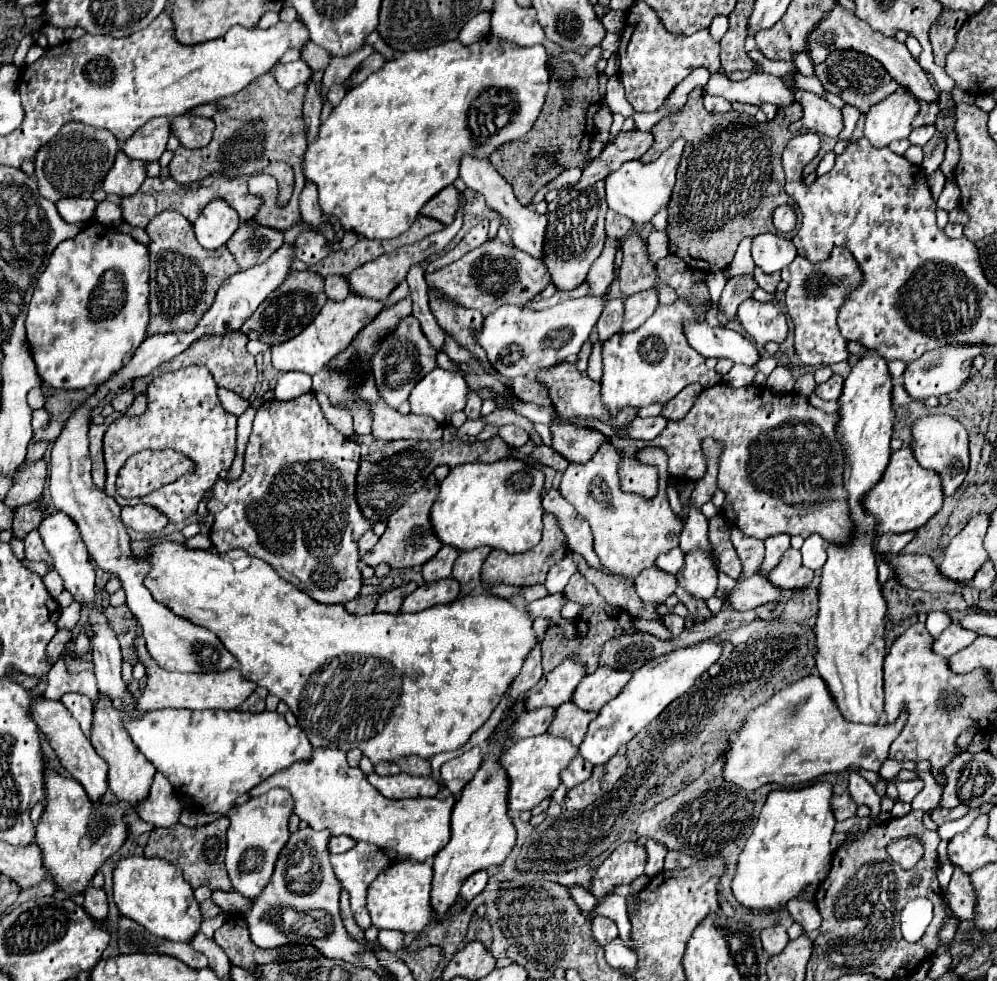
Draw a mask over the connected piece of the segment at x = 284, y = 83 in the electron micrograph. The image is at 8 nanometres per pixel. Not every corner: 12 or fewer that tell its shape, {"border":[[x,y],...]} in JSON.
{"border":[[306,62],[276,64],[270,74],[284,90],[306,84],[312,70]]}

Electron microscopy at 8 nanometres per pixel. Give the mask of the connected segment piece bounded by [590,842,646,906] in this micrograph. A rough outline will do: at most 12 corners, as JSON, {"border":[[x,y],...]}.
{"border":[[620,844],[596,870],[598,902],[644,874],[646,850]]}

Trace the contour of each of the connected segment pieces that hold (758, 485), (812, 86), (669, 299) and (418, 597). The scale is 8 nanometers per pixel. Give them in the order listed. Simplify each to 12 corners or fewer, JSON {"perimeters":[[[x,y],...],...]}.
{"perimeters":[[[766,386],[702,390],[646,446],[746,536],[848,544],[840,414]],[[794,76],[792,88],[802,88],[814,94],[824,94],[816,76]],[[659,284],[658,297],[662,305],[672,304],[677,294],[666,284]],[[452,578],[422,584],[404,598],[400,612],[422,612],[454,602],[460,584]]]}

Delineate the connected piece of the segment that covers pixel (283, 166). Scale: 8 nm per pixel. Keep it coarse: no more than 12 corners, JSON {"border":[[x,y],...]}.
{"border":[[274,162],[263,172],[279,187],[278,204],[285,206],[293,191],[294,173],[284,162]]}

